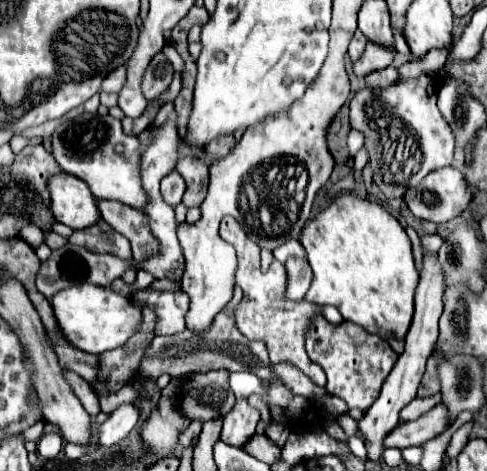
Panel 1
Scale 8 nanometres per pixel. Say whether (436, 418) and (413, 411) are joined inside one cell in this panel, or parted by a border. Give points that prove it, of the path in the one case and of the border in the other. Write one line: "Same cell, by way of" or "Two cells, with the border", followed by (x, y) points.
Two cells, with the border (406, 421), (418, 420), (420, 416), (423, 416), (426, 412), (429, 412), (432, 408), (434, 408), (434, 406), (437, 406), (438, 404), (442, 403)

